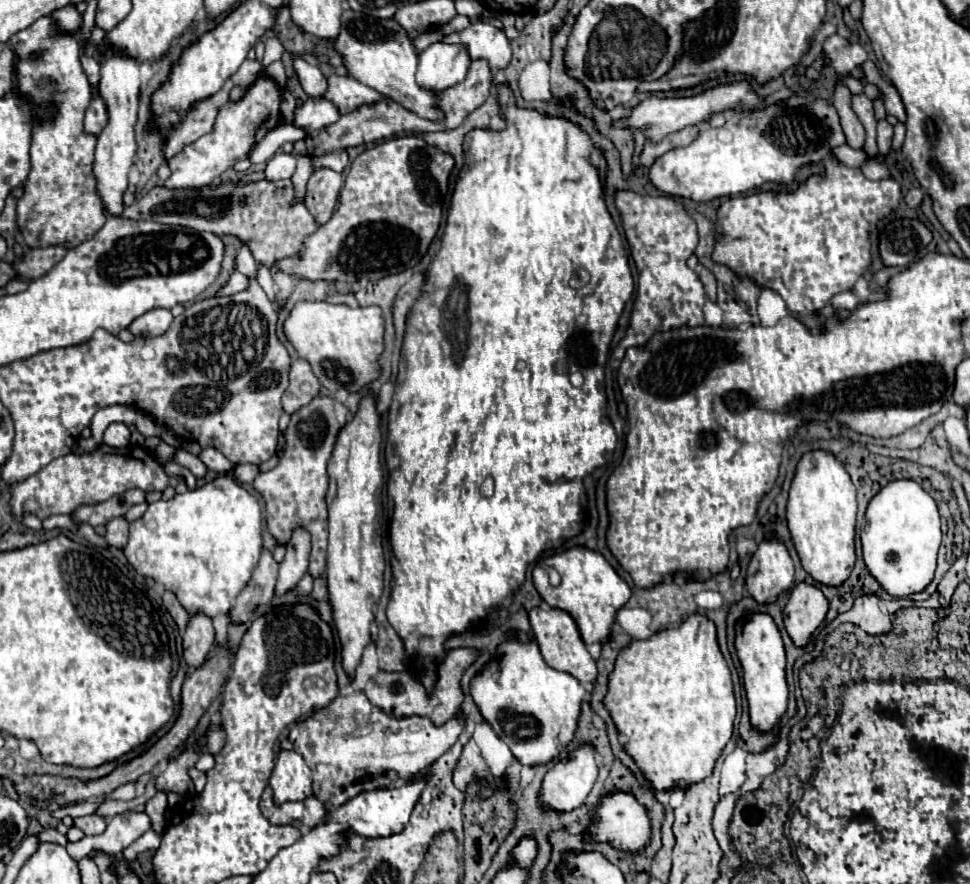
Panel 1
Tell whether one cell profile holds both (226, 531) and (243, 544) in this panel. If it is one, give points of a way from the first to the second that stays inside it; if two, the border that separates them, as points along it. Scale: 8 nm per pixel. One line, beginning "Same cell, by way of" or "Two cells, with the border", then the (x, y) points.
Same cell, by way of (234, 540)

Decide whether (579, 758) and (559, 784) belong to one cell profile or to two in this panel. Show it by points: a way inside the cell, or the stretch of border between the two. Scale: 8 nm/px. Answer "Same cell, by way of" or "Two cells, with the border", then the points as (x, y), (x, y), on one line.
Same cell, by way of (569, 769)

